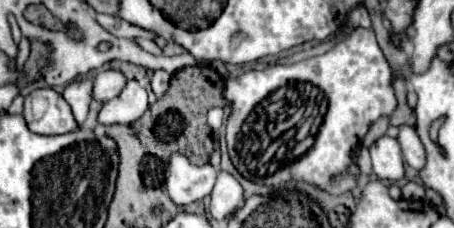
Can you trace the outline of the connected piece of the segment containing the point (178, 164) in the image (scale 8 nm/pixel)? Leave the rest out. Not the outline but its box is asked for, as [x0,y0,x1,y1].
[165,153,218,205]

